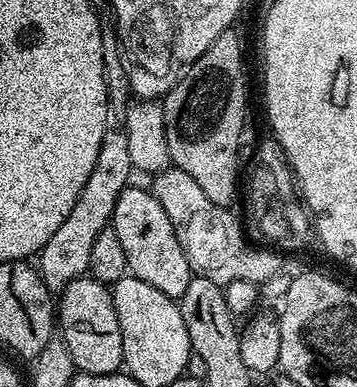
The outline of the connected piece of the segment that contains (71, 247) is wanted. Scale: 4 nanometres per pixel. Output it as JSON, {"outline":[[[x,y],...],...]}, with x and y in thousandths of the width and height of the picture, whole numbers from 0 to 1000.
{"outline":[[[314,47],[283,49],[283,93],[289,178],[300,209],[300,333],[277,372],[277,406],[266,406],[266,437],[255,437],[255,457],[244,457],[244,478],[232,478],[232,499],[221,499],[210,540],[199,540],[188,571],[176,571],[176,581],[165,581],[154,602],[143,602],[143,623],[132,623],[132,633],[109,651],[115,724],[148,757],[179,752],[188,734],[230,718],[246,703],[255,633],[266,633],[266,612],[277,612],[286,592],[314,568],[322,519],[333,519],[350,486],[364,481],[361,450],[375,450],[378,442],[367,426],[367,395],[356,385],[356,282],[367,264],[361,186]]]}

